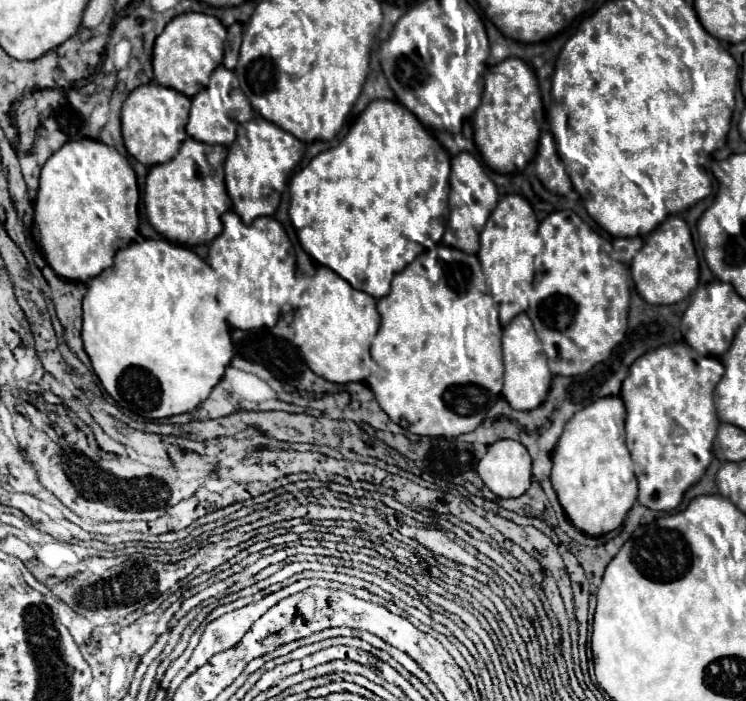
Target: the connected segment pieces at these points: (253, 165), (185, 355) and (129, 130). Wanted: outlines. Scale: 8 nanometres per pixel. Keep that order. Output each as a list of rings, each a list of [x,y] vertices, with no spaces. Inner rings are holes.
[[[254,117],[248,123],[240,125],[236,141],[228,149],[224,171],[226,189],[234,203],[234,211],[242,217],[244,223],[254,221],[262,215],[274,215],[290,173],[302,159],[302,153],[304,143],[300,139],[292,137],[292,133],[272,125],[262,117]]]
[[[165,239],[132,242],[116,253],[110,269],[104,269],[88,283],[82,323],[84,351],[102,387],[118,407],[144,419],[166,419],[190,413],[208,399],[234,357],[230,325],[218,309],[216,291],[218,279],[214,269],[194,251]]]
[[[158,83],[140,85],[134,89],[122,105],[122,137],[128,153],[146,167],[168,163],[176,149],[186,139],[186,123],[190,113],[190,99],[170,87]]]

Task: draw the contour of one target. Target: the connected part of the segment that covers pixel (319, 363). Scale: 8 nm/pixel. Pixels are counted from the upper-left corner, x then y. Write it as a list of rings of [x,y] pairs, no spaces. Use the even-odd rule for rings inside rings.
[[[323,265],[318,266],[305,292],[304,304],[294,311],[292,335],[288,339],[298,347],[306,365],[332,383],[368,381],[378,367],[372,361],[374,345],[371,349],[370,345],[380,327],[379,299],[352,289],[348,281]]]

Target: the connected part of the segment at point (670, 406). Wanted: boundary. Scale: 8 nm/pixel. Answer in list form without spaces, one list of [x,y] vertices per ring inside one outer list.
[[[670,343],[638,357],[622,383],[620,397],[626,405],[626,445],[638,477],[638,503],[654,511],[670,511],[680,505],[684,491],[698,483],[712,461],[712,441],[716,437],[718,415],[714,409],[714,387],[724,375],[724,365],[716,357],[696,353],[688,343]]]

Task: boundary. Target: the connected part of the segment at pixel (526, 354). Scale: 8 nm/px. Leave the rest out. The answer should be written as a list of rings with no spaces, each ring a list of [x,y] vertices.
[[[520,313],[510,321],[508,327],[504,327],[502,335],[502,349],[504,349],[504,389],[502,397],[520,411],[536,409],[548,395],[552,373],[548,369],[548,359],[544,357],[544,349],[540,345],[540,339],[532,327],[532,321],[526,313]]]

